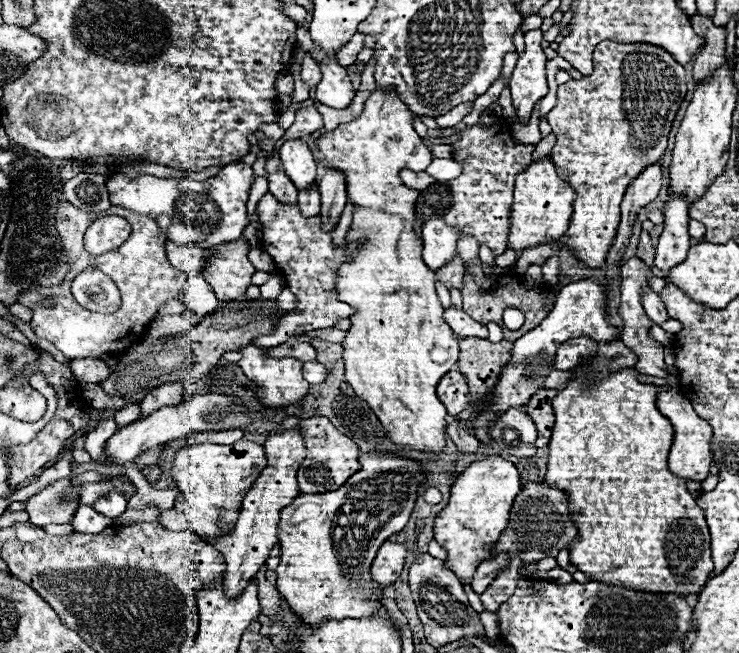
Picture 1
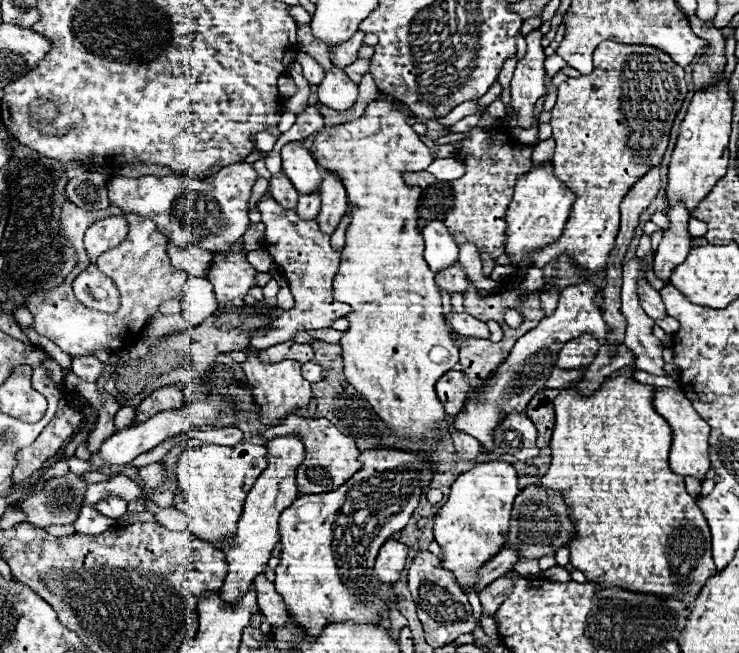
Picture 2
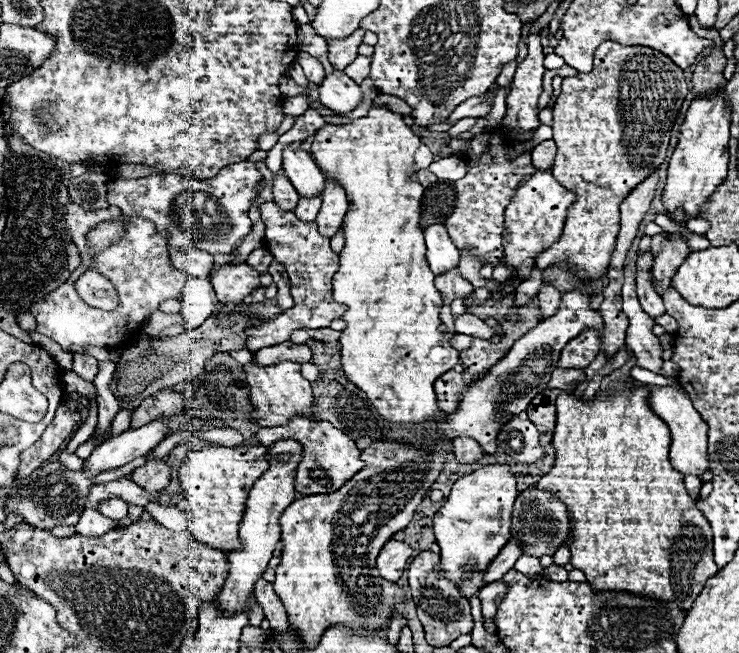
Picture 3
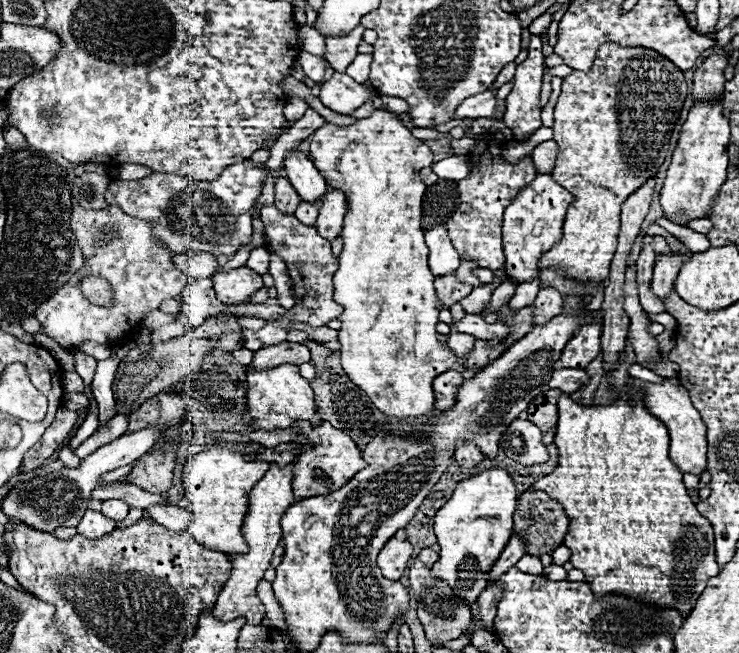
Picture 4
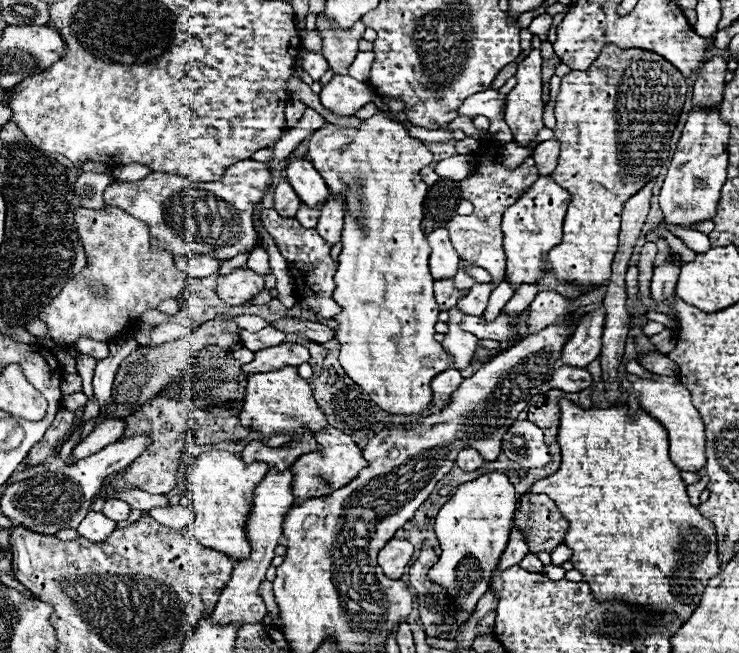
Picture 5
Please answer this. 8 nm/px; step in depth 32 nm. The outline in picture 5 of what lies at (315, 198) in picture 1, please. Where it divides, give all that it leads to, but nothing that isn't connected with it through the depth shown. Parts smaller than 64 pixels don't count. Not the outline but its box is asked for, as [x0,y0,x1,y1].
[296,204,320,228]

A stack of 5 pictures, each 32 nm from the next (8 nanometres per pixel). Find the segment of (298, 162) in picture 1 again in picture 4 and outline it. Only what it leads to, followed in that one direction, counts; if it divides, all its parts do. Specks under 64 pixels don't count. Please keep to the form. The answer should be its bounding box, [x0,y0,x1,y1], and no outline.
[284,152,326,202]

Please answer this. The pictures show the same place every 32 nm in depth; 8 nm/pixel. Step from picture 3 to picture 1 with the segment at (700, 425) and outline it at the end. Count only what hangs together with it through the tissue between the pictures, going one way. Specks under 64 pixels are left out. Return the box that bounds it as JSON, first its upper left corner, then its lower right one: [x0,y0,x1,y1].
[656,390,712,482]

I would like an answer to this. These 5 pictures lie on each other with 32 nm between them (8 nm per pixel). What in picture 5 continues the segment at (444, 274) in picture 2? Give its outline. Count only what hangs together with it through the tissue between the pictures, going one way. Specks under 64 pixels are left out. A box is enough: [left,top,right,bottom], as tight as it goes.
[434,278,458,312]

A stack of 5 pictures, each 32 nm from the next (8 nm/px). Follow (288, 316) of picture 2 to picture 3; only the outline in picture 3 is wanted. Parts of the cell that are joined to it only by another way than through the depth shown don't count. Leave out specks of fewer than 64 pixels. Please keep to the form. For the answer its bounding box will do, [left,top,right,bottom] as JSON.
[244,202,346,352]

